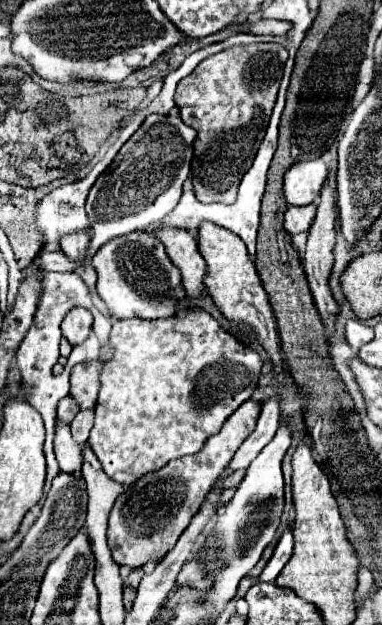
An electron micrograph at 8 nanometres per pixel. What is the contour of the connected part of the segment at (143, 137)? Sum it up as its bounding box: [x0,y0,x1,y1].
[35,114,197,272]

